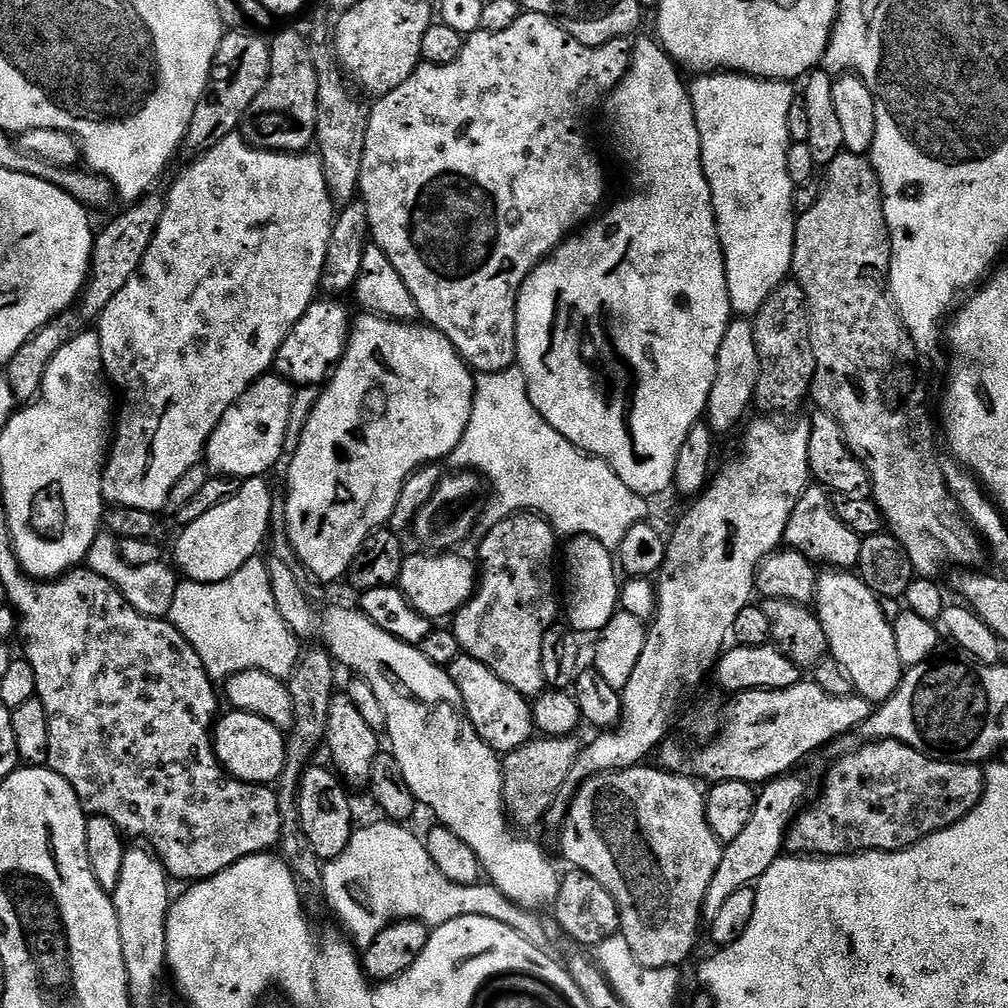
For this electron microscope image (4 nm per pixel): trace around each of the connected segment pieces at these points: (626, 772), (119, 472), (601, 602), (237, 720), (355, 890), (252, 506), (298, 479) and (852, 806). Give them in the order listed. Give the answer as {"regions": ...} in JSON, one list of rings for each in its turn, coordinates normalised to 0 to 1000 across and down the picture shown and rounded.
{"regions":[[[[632,760],[630,762],[618,762],[616,766],[598,766],[592,770],[586,770],[576,778],[575,782],[567,791],[563,799],[563,807],[560,810],[560,818],[557,819],[554,832],[556,832],[556,845],[564,853],[567,861],[577,863],[585,867],[585,871],[593,871],[601,883],[609,891],[609,895],[615,904],[615,925],[625,935],[625,942],[629,942],[629,950],[637,954],[642,960],[671,960],[690,940],[690,924],[696,921],[696,906],[698,904],[698,892],[700,883],[704,883],[704,875],[708,871],[708,863],[712,863],[712,855],[716,855],[718,843],[716,835],[704,823],[704,815],[700,812],[699,787],[694,786],[695,779],[689,773],[679,768],[664,766],[658,761],[639,762],[643,760]]],[[[231,133],[220,137],[220,141],[216,141],[216,145],[212,145],[207,151],[195,154],[194,159],[175,180],[171,183],[171,188],[165,190],[163,199],[163,211],[157,220],[157,228],[153,232],[153,236],[149,240],[149,248],[145,248],[145,256],[141,256],[141,264],[135,269],[135,274],[129,276],[129,280],[125,280],[125,284],[121,284],[121,288],[117,288],[117,292],[109,300],[109,304],[105,304],[103,311],[99,313],[97,318],[97,328],[99,330],[99,342],[101,343],[101,359],[106,376],[109,378],[110,384],[117,390],[117,397],[123,400],[123,410],[118,410],[117,424],[113,429],[113,439],[109,444],[109,451],[105,457],[103,465],[103,494],[108,501],[118,502],[120,504],[132,504],[133,506],[145,506],[146,508],[158,509],[160,505],[166,501],[169,494],[169,486],[173,486],[173,478],[177,478],[177,474],[181,474],[181,470],[185,470],[185,466],[188,466],[188,462],[199,459],[200,453],[203,451],[206,443],[206,436],[212,431],[212,427],[216,423],[216,419],[220,419],[220,415],[224,411],[224,407],[228,402],[238,394],[253,379],[263,372],[273,362],[274,352],[280,343],[280,339],[284,335],[286,328],[296,319],[296,315],[300,315],[300,312],[304,312],[304,308],[309,304],[311,298],[314,297],[315,287],[317,286],[317,277],[321,271],[321,261],[323,260],[323,244],[327,244],[327,236],[329,235],[329,220],[331,217],[331,199],[329,193],[325,190],[323,185],[323,173],[321,166],[317,160],[316,154],[313,153],[299,153],[296,151],[268,151],[261,147],[251,147],[241,134]]],[[[577,531],[564,535],[562,552],[558,554],[558,565],[562,567],[560,588],[560,613],[563,620],[574,630],[593,629],[613,605],[616,586],[611,556],[606,545],[588,532]]],[[[224,706],[215,713],[210,726],[210,736],[214,739],[214,751],[218,753],[218,759],[233,774],[245,778],[273,779],[285,755],[283,727],[264,716],[264,712],[256,712],[247,706]]],[[[380,816],[354,820],[343,843],[320,858],[319,886],[330,907],[337,912],[336,920],[354,941],[365,940],[383,919],[394,913],[416,913],[418,917],[432,919],[455,909],[477,909],[490,911],[490,915],[498,915],[498,919],[506,919],[518,927],[526,938],[534,938],[539,945],[547,947],[551,943],[549,930],[541,923],[540,913],[532,910],[535,908],[531,904],[511,897],[486,875],[446,875],[446,871],[431,859],[431,851],[427,851],[425,838],[418,830],[416,833],[400,816]]],[[[262,472],[242,476],[240,486],[224,498],[212,502],[208,510],[200,510],[196,518],[186,521],[175,536],[174,563],[188,575],[211,579],[228,573],[245,556],[251,555],[268,532],[269,504],[272,490]]],[[[357,312],[357,314],[352,314],[351,320],[348,322],[345,331],[345,342],[341,345],[341,354],[337,356],[337,360],[329,367],[329,372],[325,374],[323,380],[316,386],[317,394],[313,397],[313,402],[310,405],[310,410],[306,413],[306,418],[302,421],[302,426],[298,429],[298,438],[294,440],[294,449],[290,452],[290,457],[286,460],[286,490],[284,490],[285,497],[285,530],[290,539],[291,546],[295,550],[295,554],[306,563],[310,571],[314,576],[340,576],[346,570],[351,554],[355,550],[355,546],[359,542],[359,538],[363,538],[363,534],[368,528],[380,525],[386,519],[391,510],[391,502],[395,502],[395,490],[399,490],[399,482],[403,477],[409,473],[416,464],[421,463],[422,460],[431,460],[434,458],[440,458],[447,453],[448,448],[454,442],[454,438],[458,438],[458,431],[462,431],[462,423],[466,419],[466,411],[468,410],[468,397],[472,393],[472,380],[470,378],[469,366],[461,361],[460,356],[454,351],[454,347],[448,340],[440,334],[433,325],[427,325],[417,319],[398,319],[396,317],[384,317],[381,313],[371,313],[368,312]]],[[[866,734],[854,739],[826,756],[825,763],[817,770],[817,787],[811,792],[810,798],[803,797],[786,814],[780,830],[783,846],[820,851],[847,849],[850,845],[893,845],[925,825],[949,817],[974,792],[976,762],[973,759],[929,754],[890,734]]]]}

